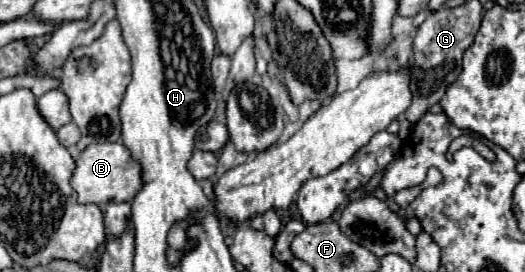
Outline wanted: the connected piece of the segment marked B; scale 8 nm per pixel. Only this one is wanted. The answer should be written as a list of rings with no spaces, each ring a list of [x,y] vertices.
[[[103,142],[91,144],[77,158],[77,168],[71,178],[73,190],[79,194],[79,204],[97,204],[107,202],[129,202],[135,198],[139,188],[143,188],[139,162],[131,156],[129,148],[121,142]]]

